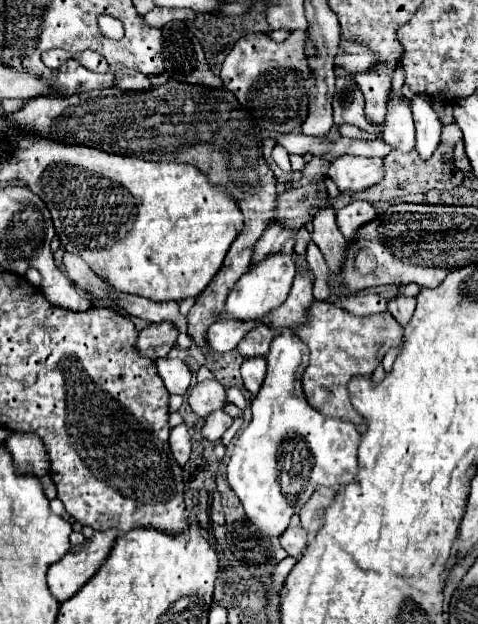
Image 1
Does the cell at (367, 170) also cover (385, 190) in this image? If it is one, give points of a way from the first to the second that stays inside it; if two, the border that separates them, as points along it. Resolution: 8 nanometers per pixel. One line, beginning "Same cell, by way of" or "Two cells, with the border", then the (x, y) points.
Two cells, with the border (341, 192), (347, 190), (363, 191), (382, 181), (383, 158)

